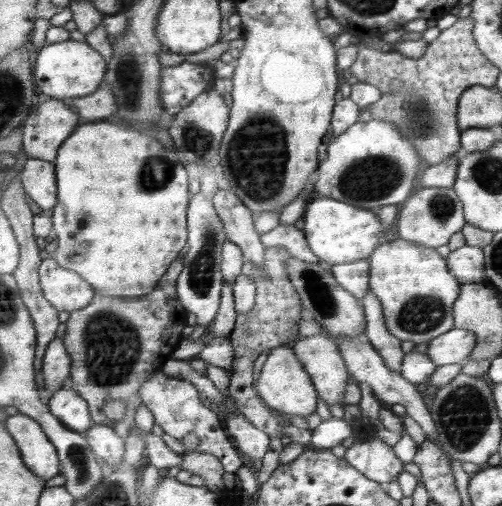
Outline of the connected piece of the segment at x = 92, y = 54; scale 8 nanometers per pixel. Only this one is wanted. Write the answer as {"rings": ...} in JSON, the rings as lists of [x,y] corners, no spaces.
{"rings":[[[68,40],[45,46],[35,58],[36,85],[39,92],[56,98],[82,98],[94,94],[105,84],[108,63],[100,48],[91,47],[88,42]]]}

